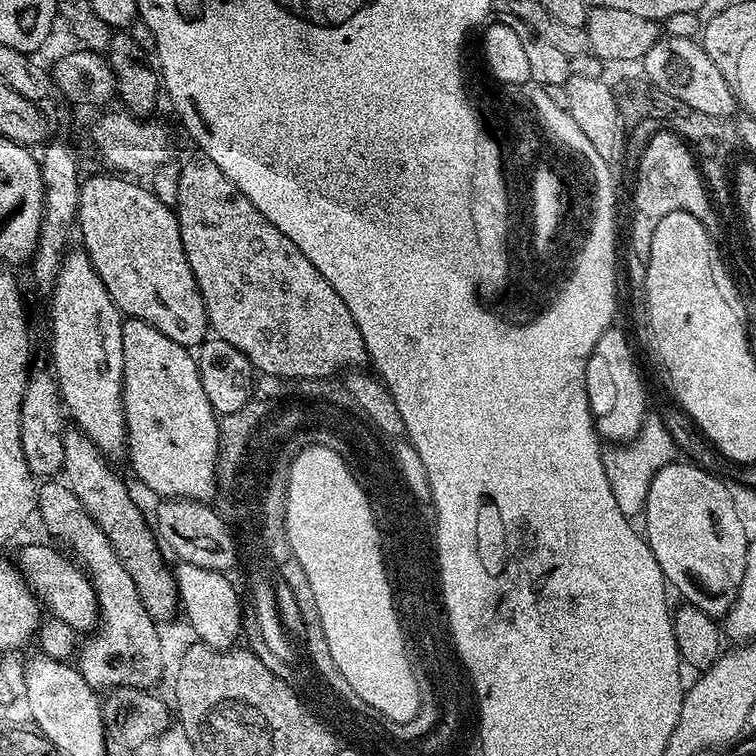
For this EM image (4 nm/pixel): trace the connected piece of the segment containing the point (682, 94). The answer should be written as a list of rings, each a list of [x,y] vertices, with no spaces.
[[[673,36],[661,38],[658,42],[654,42],[654,46],[650,46],[650,50],[646,50],[642,67],[648,75],[645,76],[647,83],[666,90],[666,94],[674,97],[685,109],[725,118],[737,115],[738,98],[730,90],[726,78],[722,78],[722,70],[718,70],[710,54],[706,54],[699,39]]]

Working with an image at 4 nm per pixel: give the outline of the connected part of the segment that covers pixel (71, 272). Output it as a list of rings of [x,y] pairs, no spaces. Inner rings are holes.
[[[83,247],[64,254],[52,293],[51,371],[60,387],[60,398],[71,423],[96,445],[105,457],[123,457],[128,442],[124,425],[124,320],[110,298],[98,270]]]

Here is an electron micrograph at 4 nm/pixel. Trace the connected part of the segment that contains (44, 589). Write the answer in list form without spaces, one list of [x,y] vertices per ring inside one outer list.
[[[22,545],[18,548],[14,563],[21,570],[36,568],[36,581],[31,581],[31,589],[36,599],[51,615],[62,618],[77,634],[88,634],[97,627],[100,608],[96,605],[96,592],[92,581],[75,563],[70,562],[59,547],[46,545]]]

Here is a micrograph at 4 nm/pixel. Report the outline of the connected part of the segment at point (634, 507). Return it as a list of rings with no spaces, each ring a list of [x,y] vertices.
[[[647,417],[635,439],[625,444],[607,447],[602,453],[603,469],[613,491],[614,502],[618,510],[629,518],[639,517],[644,510],[646,494],[649,493],[650,482],[654,474],[664,465],[675,461],[678,445],[672,430],[666,429],[665,424],[658,418]]]

